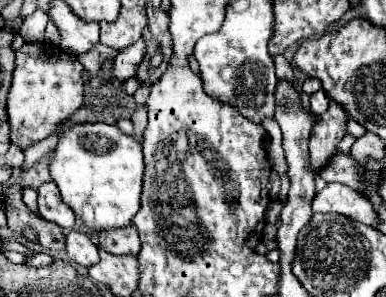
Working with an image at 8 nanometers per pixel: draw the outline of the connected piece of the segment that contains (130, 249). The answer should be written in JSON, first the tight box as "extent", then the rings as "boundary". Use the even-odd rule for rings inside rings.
{"extent":[98,226,140,256],"boundary":[[[128,226],[126,230],[106,230],[100,232],[98,236],[100,236],[100,246],[110,254],[138,256],[140,252],[140,236],[134,226]]]}

